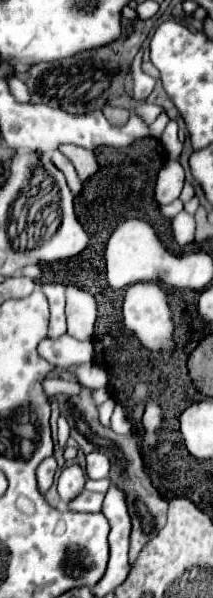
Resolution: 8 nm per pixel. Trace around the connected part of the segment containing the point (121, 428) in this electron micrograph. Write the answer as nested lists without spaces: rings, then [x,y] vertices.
[[[118,404],[114,414],[112,414],[112,420],[110,420],[110,428],[116,432],[116,434],[128,434],[132,430],[130,422],[126,420],[126,414],[124,414],[124,408]]]

